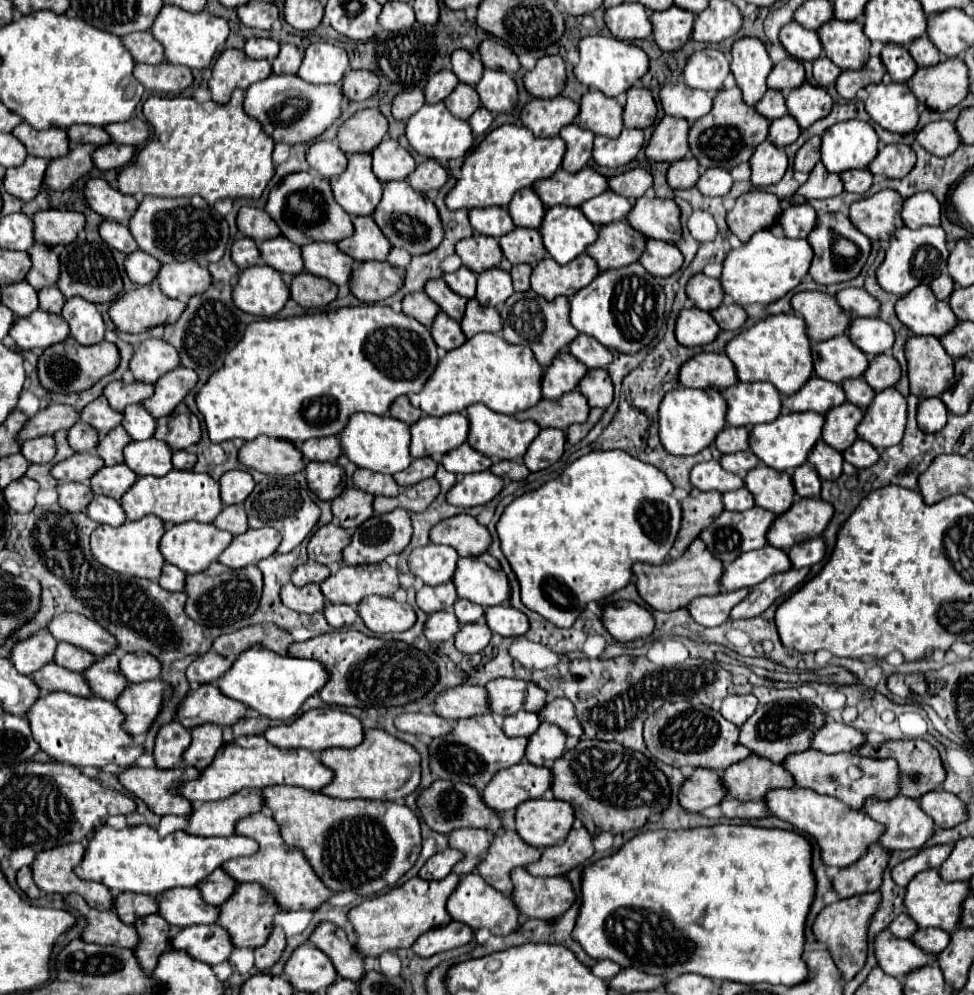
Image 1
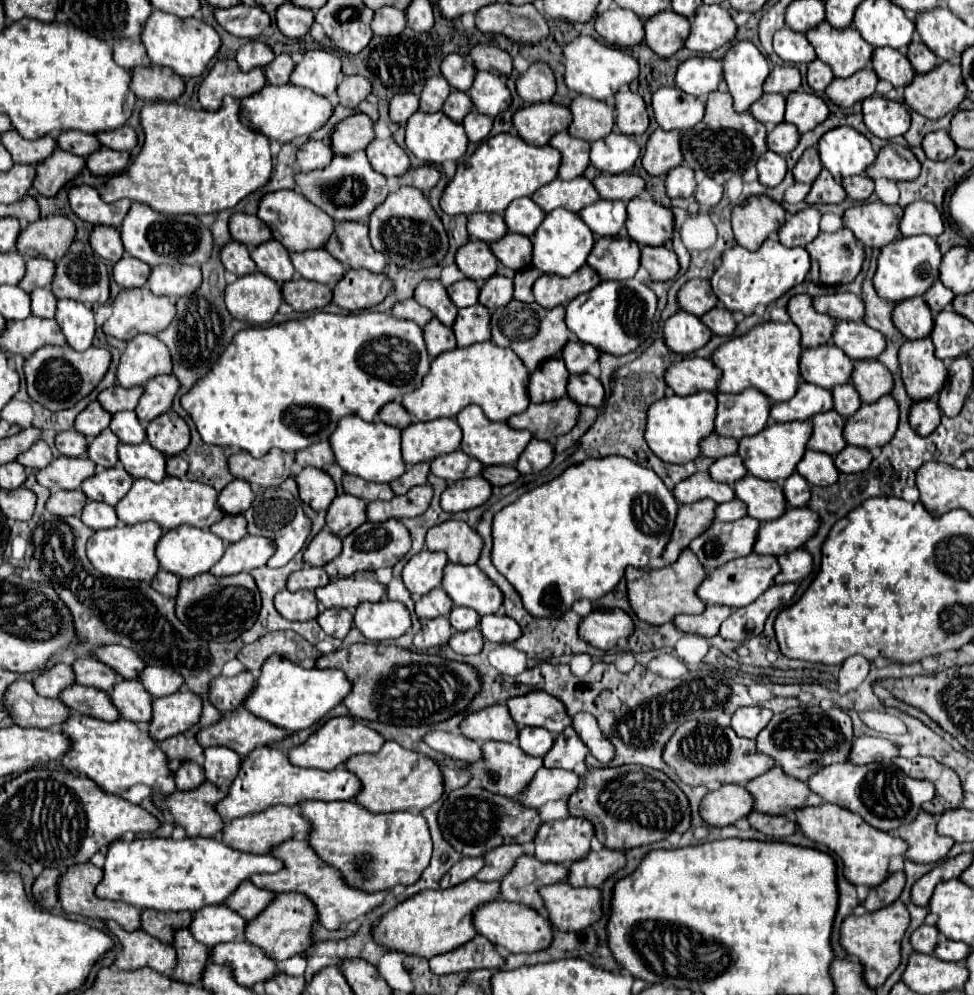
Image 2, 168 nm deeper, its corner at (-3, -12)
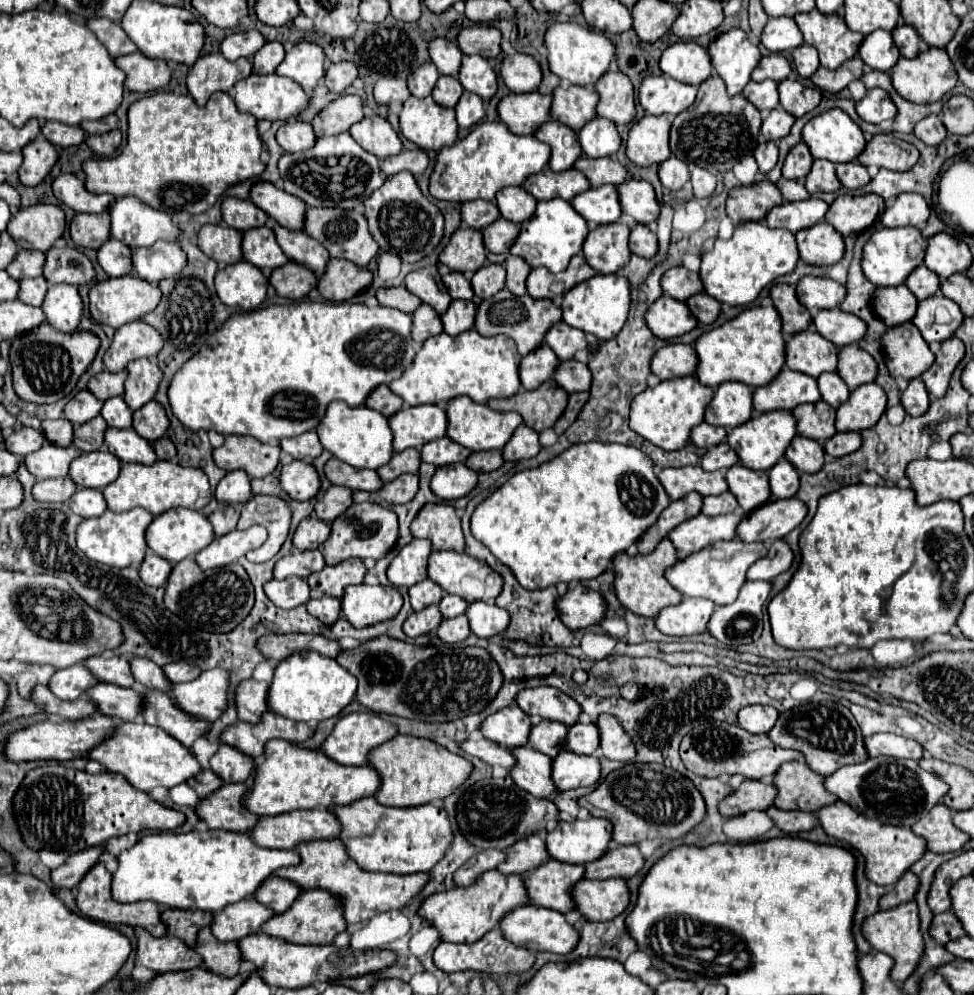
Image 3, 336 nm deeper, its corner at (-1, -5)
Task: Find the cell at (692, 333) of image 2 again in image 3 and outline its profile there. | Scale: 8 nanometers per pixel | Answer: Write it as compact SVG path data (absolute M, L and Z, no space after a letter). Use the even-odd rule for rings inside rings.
M662 295L646 313L646 325L660 339L674 339L692 331L698 321L690 313L688 305Z

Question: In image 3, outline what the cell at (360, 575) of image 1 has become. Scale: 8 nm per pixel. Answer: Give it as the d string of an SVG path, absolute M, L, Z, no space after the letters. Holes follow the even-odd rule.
M350 559L350 561L342 561L342 565L334 565L334 567L324 567L318 573L312 573L308 577L308 585L314 593L322 593L322 595L330 595L330 597L344 597L344 589L348 585L360 585L364 583L364 575L366 575L366 565L362 559Z

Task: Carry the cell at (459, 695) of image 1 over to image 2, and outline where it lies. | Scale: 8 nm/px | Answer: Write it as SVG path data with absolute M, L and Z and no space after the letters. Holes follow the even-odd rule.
M494 704L480 712L470 714L462 722L460 732L474 742L478 742L478 740L482 740L482 742L486 742L486 740L514 742L518 738L518 726L512 720L512 716L504 704Z

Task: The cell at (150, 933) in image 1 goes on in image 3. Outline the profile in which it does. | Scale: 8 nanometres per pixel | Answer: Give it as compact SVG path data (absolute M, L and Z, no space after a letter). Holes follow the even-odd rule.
M202 927L198 931L194 951L198 951L198 955L202 957L204 969L210 969L212 973L218 973L222 977L234 977L238 973L238 967L242 961L238 943L236 941L232 941L232 943L218 941L210 933L210 927Z

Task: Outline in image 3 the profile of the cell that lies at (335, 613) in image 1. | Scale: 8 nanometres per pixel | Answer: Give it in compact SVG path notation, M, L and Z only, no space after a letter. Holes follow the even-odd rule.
M322 595L322 597L316 597L316 599L310 599L306 603L308 611L320 619L324 625L334 625L340 617L340 611L342 611L342 605L340 605L340 599L336 597L328 597L328 595Z

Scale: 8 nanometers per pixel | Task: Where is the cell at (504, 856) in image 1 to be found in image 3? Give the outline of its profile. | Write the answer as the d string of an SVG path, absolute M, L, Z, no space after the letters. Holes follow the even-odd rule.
M546 861L522 873L528 897L538 907L548 907L560 913L572 911L570 889L584 875L584 865L562 865L562 861Z

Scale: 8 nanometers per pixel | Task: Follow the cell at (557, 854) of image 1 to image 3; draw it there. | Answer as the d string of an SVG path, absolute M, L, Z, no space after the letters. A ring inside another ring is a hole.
M612 845L602 857L598 857L598 861L590 861L590 865L584 865L584 879L632 877L640 871L642 865L644 859L634 845Z

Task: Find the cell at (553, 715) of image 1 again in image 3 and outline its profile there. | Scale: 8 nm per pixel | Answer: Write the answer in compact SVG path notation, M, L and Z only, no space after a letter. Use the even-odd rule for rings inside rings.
M600 713L596 725L600 729L600 747L598 747L600 755L604 755L606 759L624 761L624 763L634 759L634 755L636 755L634 743L630 737L626 737L626 733L622 731L622 727L614 715Z

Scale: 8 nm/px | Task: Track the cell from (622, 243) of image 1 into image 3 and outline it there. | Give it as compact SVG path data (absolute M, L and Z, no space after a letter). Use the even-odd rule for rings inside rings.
M622 223L598 225L584 241L582 253L598 273L616 273L630 261L630 227Z

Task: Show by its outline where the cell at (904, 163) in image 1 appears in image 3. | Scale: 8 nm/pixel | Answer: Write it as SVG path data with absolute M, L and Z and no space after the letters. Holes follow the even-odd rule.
M878 133L868 141L858 161L864 167L876 165L892 171L906 171L916 165L918 149L902 139L894 139L892 133Z

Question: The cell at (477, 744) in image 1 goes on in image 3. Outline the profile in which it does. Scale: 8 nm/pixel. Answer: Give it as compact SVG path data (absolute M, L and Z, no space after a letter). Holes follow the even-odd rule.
M520 747L520 749L510 749L514 753L514 769L510 769L512 781L532 793L534 797L550 797L556 793L550 769L552 769L552 759L530 749L530 747Z

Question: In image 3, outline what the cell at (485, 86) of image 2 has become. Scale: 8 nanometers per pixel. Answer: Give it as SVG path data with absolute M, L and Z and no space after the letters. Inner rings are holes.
M464 55L458 81L462 83L462 87L466 91L476 93L486 101L492 99L494 93L498 91L498 79L496 79L496 73L492 71L490 63L476 55Z

